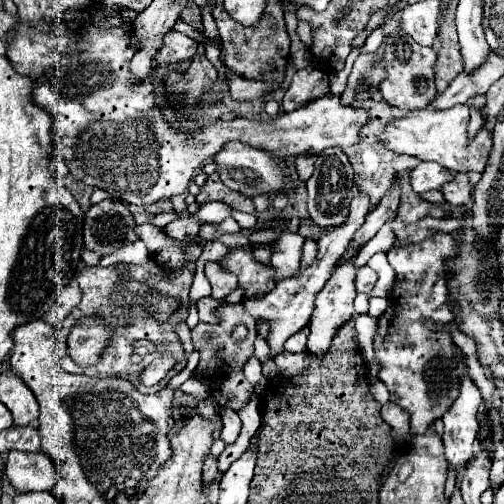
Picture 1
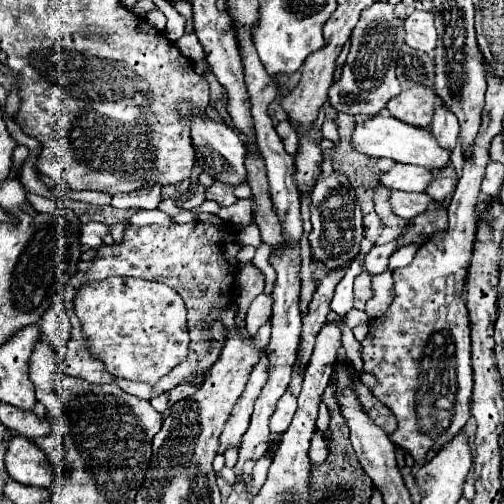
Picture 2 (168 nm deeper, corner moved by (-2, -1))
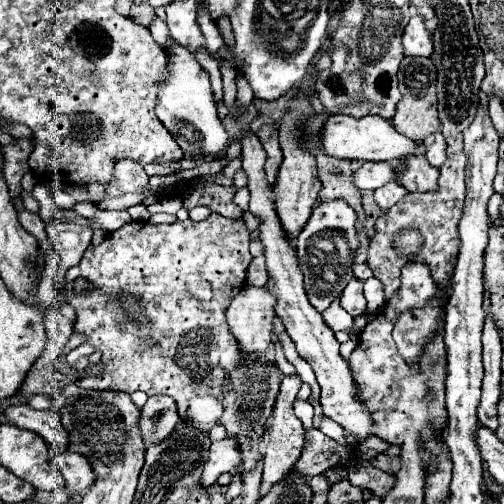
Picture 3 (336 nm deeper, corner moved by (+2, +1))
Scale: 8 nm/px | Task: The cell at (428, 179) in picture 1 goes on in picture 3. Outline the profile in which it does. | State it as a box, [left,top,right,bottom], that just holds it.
[354,162,400,190]

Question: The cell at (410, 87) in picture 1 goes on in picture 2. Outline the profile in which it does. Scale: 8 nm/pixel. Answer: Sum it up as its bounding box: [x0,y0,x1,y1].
[388,46,436,128]

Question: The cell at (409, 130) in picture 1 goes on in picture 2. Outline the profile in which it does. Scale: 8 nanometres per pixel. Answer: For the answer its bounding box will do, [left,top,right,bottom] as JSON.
[352,116,450,170]

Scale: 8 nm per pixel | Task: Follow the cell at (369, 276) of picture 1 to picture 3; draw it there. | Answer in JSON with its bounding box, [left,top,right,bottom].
[340,278,366,316]

